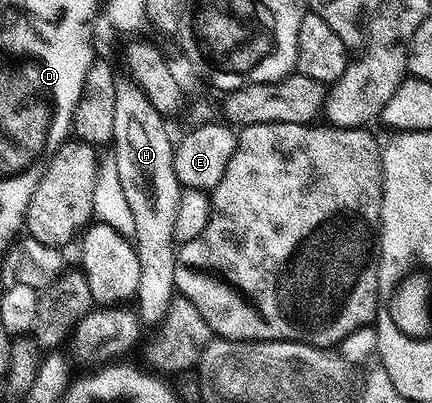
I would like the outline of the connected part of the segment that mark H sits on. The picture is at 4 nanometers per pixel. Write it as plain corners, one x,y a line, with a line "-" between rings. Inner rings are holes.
137,82
119,86
116,93
116,129
112,154
116,157
116,169
120,169
120,185
124,188
124,198
132,208
136,229
132,242
136,253
142,258
142,283
138,287
136,303
142,306
140,315
143,320
161,320
176,297
174,269
178,266
174,226
176,209
182,196
174,172
175,140
170,140
167,120
161,115
149,96
-
154,263
154,271
150,268
-
146,318
146,319
145,319

